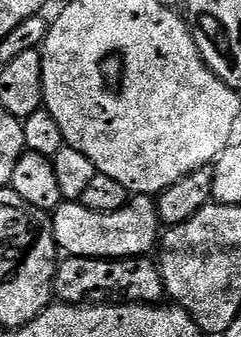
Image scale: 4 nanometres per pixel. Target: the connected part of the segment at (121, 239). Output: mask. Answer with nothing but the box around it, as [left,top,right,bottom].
[51,195,162,259]

